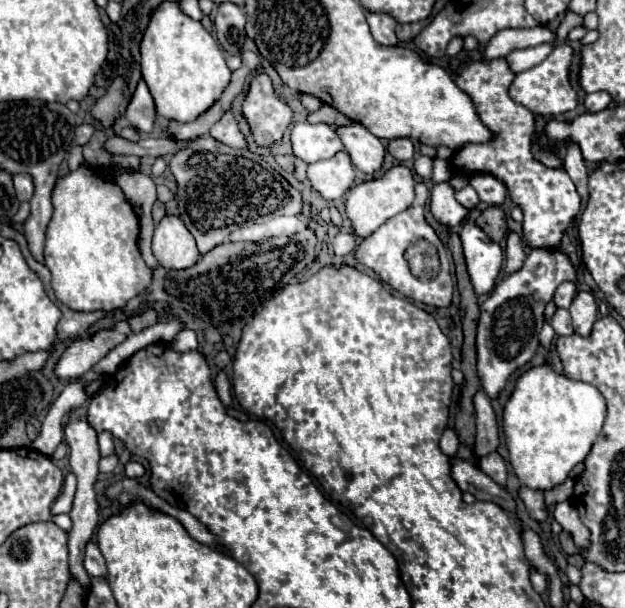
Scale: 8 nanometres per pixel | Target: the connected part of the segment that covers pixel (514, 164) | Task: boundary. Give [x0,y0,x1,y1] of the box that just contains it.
[450,57,582,249]

